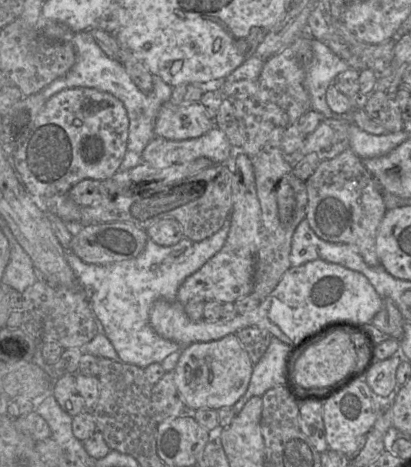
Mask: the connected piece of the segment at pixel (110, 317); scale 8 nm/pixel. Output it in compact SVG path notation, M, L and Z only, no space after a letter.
M228 219L219 231L202 241L194 242L184 237L169 246L158 245L148 238L144 250L136 258L106 265L85 263L71 250L66 250L65 258L69 266L101 322L105 336L124 363L144 369L152 363L161 363L175 351L181 351L179 344L164 339L154 331L150 324L150 309L158 300L176 300L184 280L222 249L229 229Z

